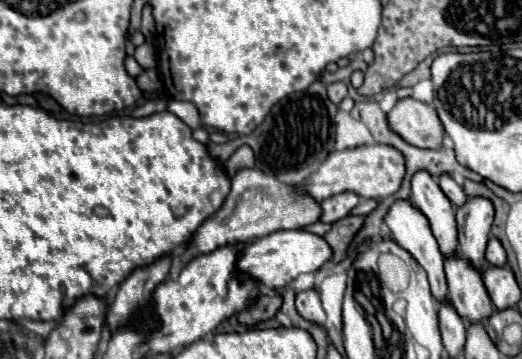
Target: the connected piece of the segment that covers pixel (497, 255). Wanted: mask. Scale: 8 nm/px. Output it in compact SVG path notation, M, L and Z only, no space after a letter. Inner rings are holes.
M490 238L490 240L488 240L486 260L488 260L488 264L490 264L490 266L496 266L496 268L506 266L506 252L504 252L502 244L500 244L496 238Z

